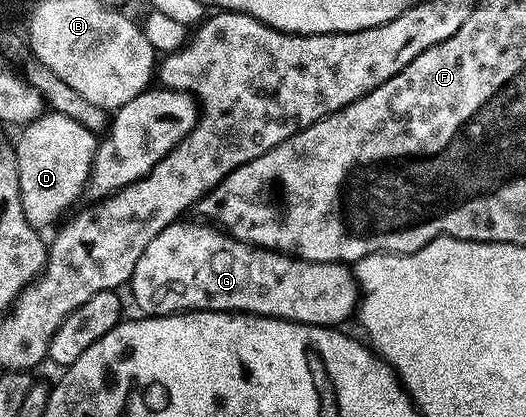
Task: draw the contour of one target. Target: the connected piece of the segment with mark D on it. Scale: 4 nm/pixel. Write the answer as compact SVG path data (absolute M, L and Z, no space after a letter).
M47 111L32 123L21 126L16 144L16 156L18 158L18 174L20 175L20 203L24 207L24 219L34 229L45 230L45 225L50 225L65 209L70 208L86 191L86 184L92 171L94 156L98 150L99 138L84 123L78 123L76 119L70 119L68 115L60 115L53 111Z

